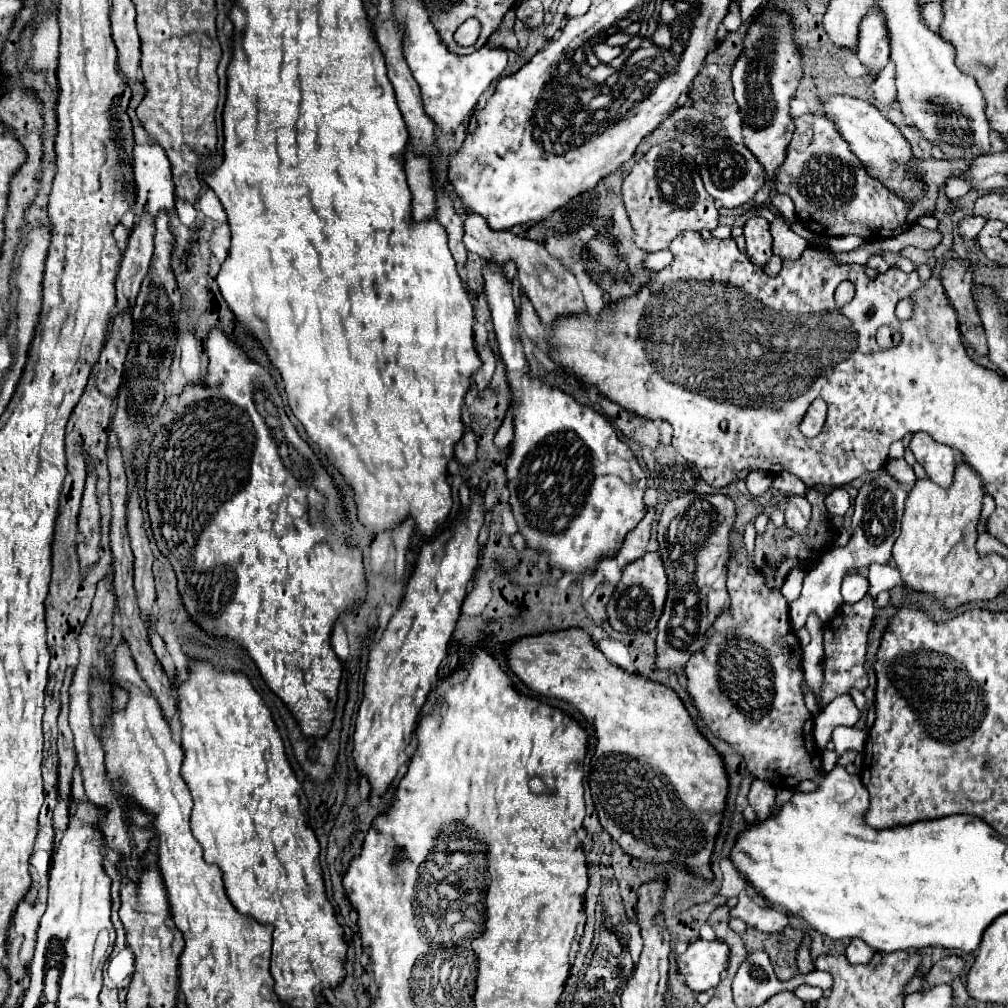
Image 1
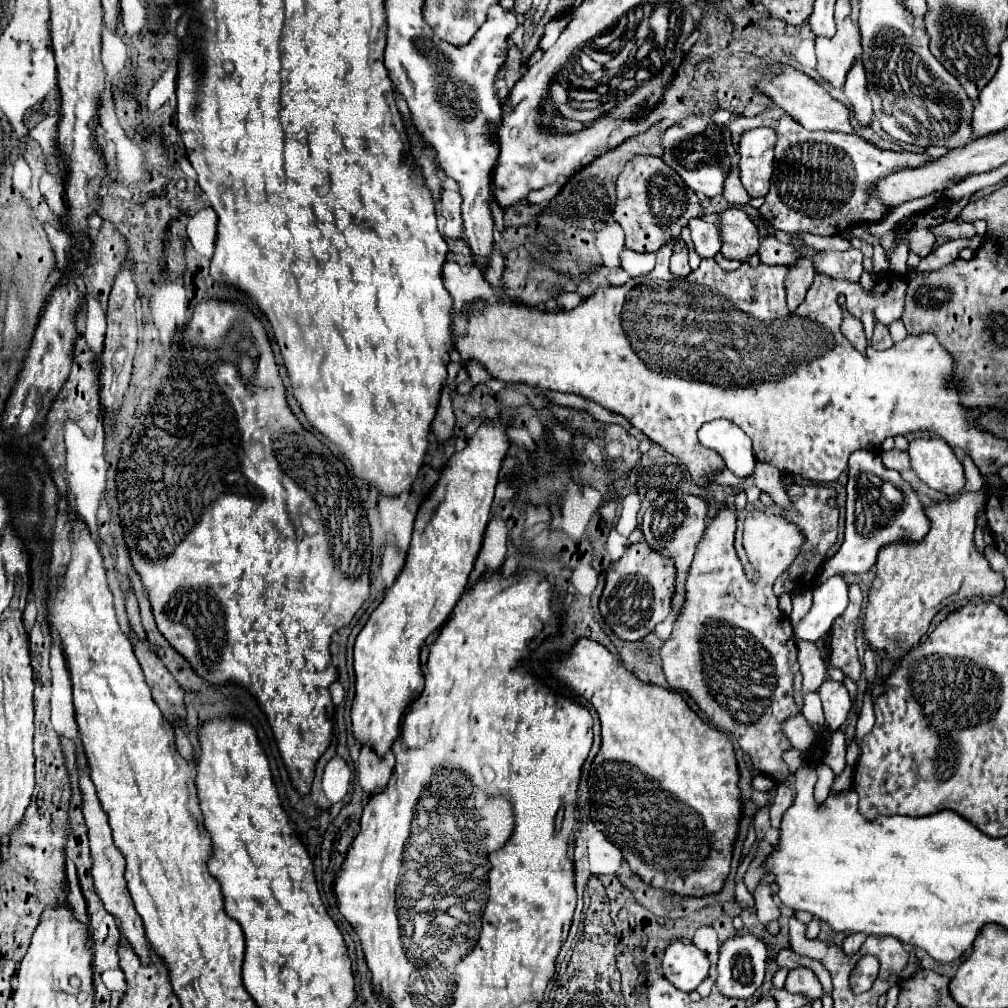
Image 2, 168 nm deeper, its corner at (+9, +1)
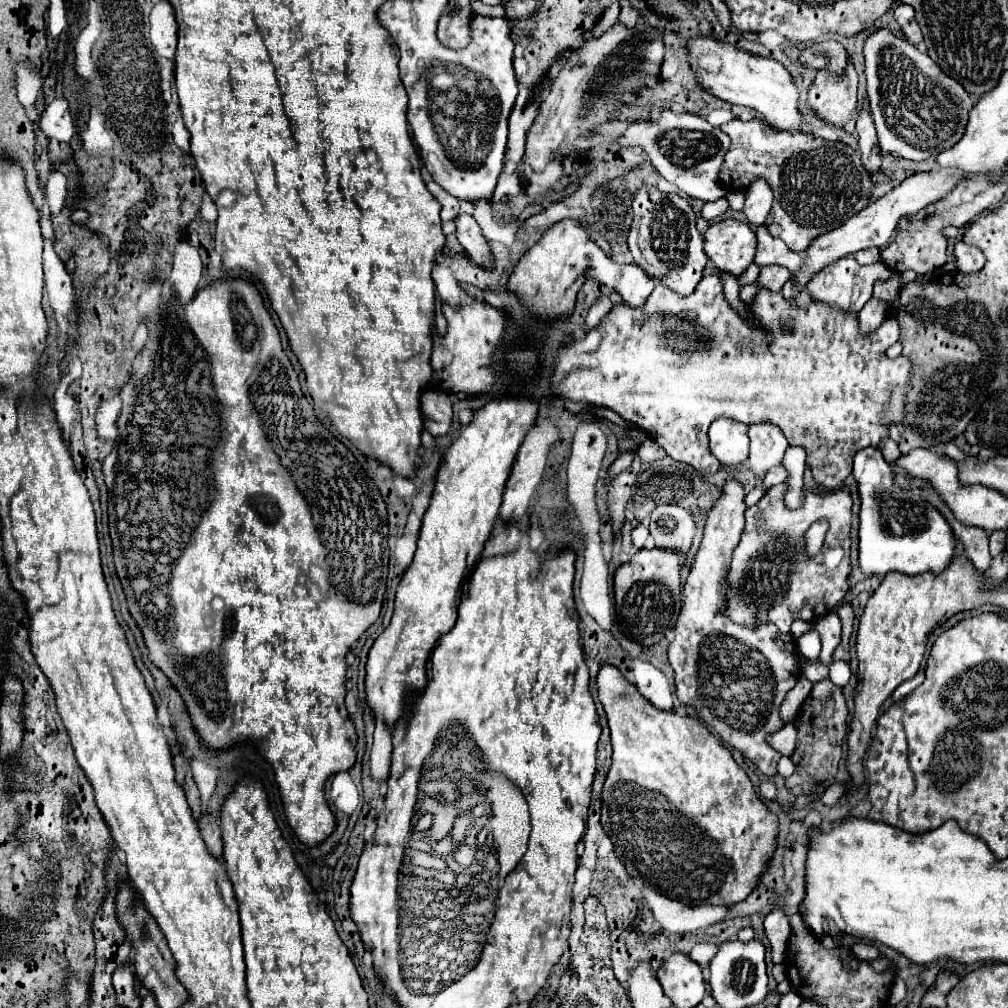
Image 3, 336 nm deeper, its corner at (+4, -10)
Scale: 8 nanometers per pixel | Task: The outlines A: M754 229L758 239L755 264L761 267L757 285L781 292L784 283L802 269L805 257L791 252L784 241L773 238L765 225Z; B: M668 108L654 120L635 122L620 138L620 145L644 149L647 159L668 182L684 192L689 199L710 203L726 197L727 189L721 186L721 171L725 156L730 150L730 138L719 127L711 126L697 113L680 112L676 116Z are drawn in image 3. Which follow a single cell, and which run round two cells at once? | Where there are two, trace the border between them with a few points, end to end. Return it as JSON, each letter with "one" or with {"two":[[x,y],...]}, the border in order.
{"A":{"two":[[761,267],[764,264],[780,264],[792,275]]},"B":"one"}

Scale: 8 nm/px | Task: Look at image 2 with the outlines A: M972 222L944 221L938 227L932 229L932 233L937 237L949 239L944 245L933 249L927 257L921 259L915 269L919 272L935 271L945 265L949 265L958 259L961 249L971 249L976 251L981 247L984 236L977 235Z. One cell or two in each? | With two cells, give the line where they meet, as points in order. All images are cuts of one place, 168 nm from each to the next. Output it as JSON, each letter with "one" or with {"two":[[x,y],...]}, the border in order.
{"A":{"two":[[975,233],[969,239],[952,238],[949,240]]}}

